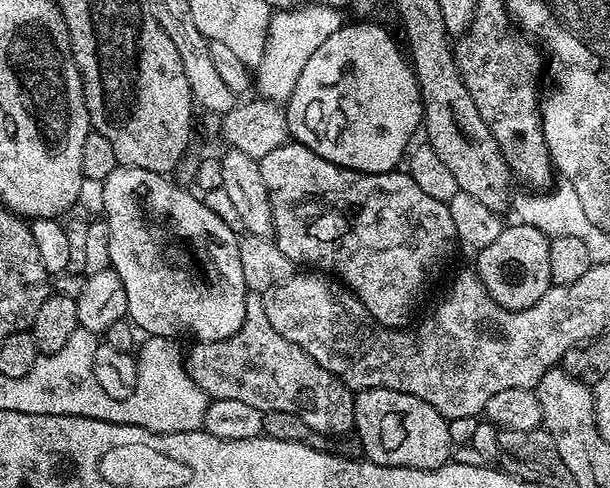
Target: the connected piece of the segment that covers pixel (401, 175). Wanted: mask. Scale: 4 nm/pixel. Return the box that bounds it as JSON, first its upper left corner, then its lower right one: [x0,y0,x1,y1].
[259,141,457,329]

